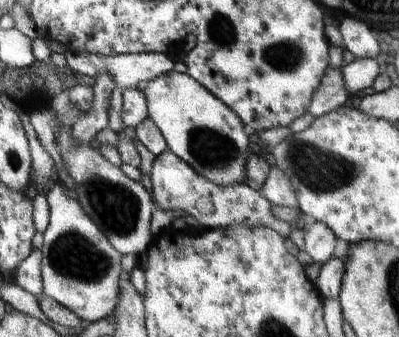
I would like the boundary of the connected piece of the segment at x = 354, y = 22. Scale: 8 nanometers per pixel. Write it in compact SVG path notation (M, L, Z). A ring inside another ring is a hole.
M344 18L338 28L344 39L344 48L356 58L376 59L380 54L380 43L374 37L373 26L360 22L357 18Z

